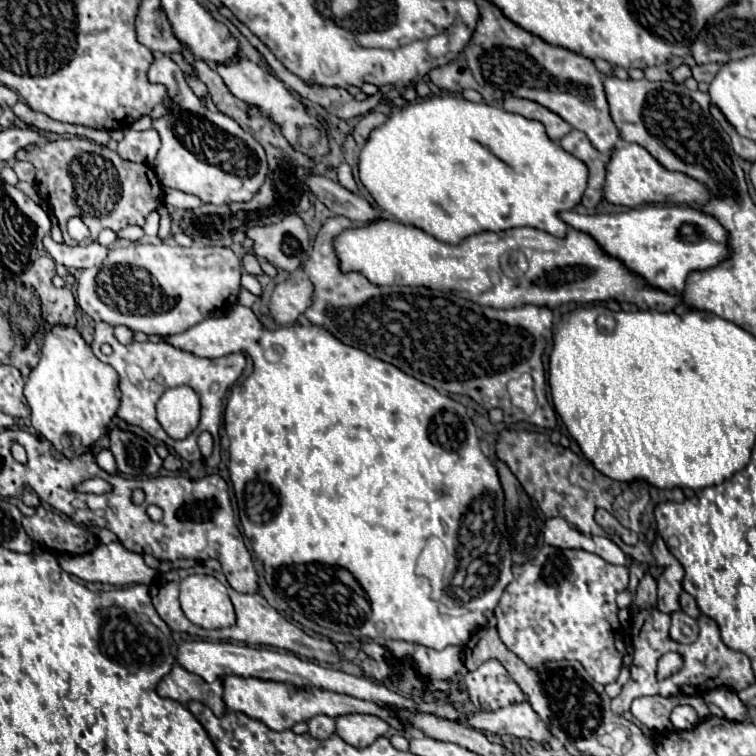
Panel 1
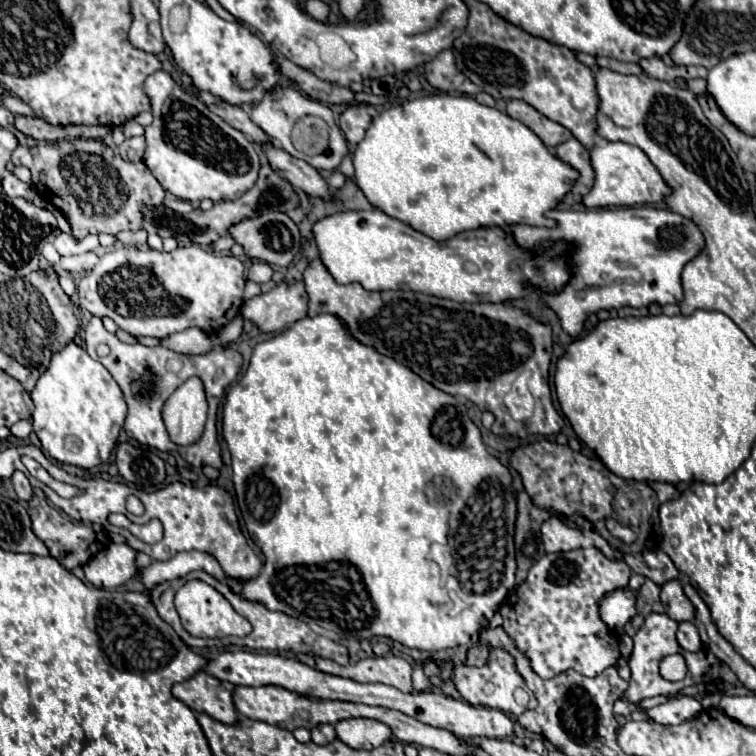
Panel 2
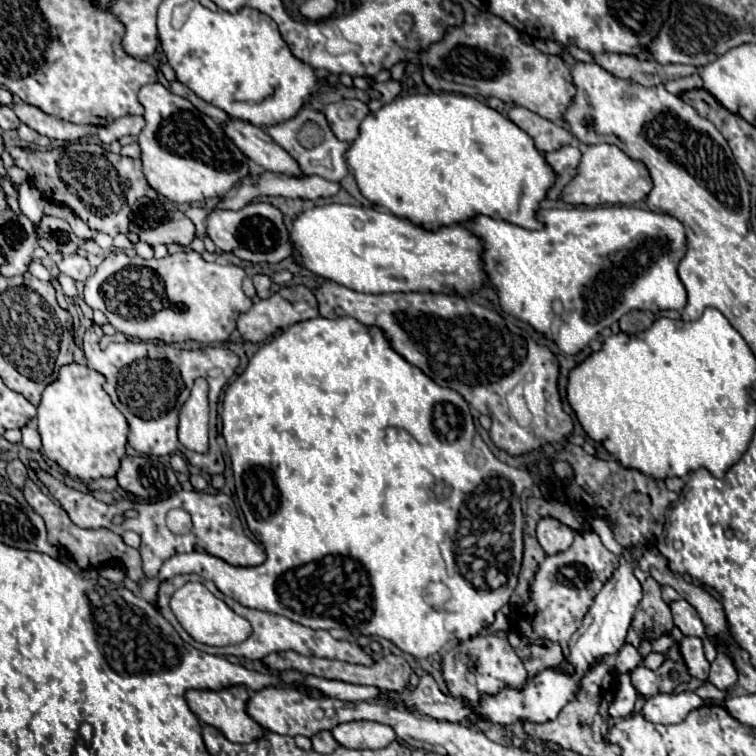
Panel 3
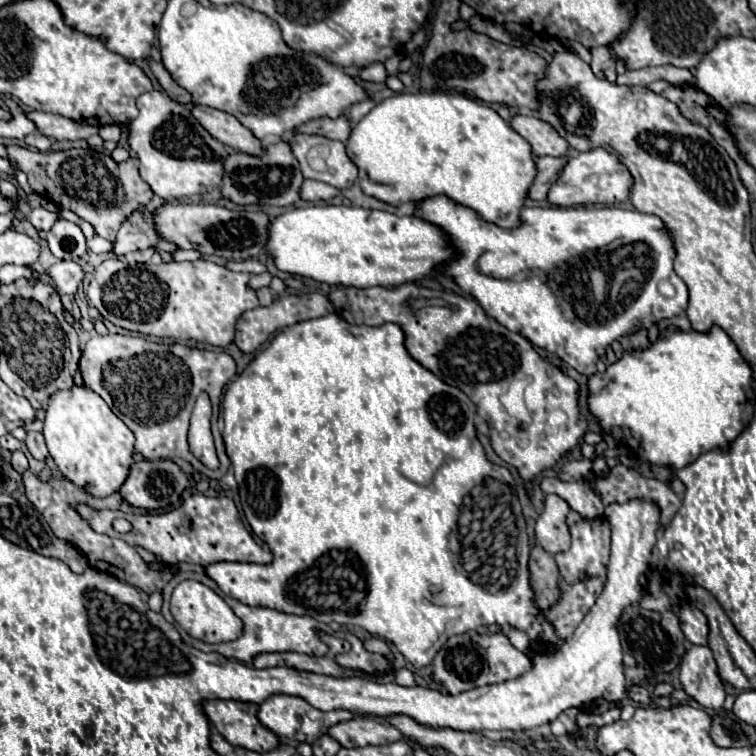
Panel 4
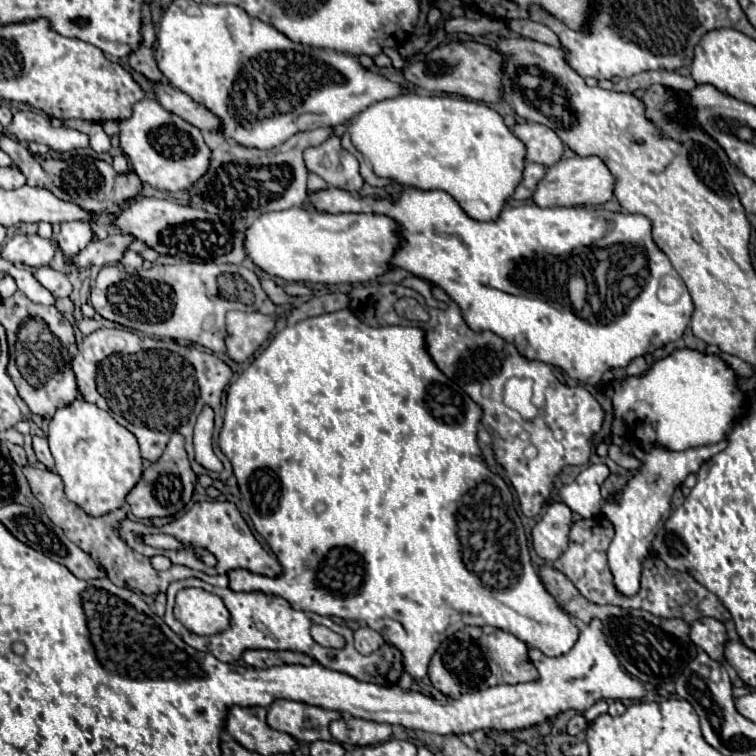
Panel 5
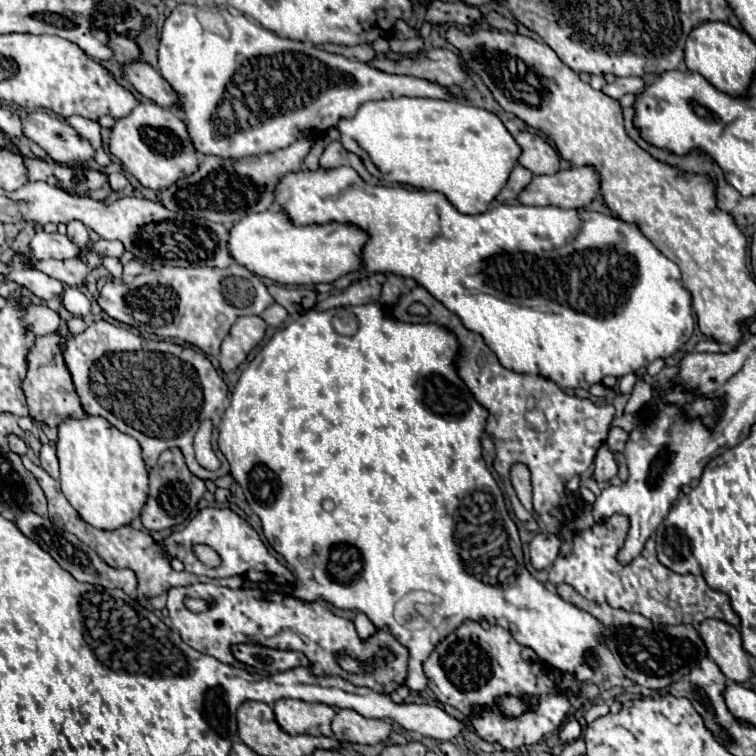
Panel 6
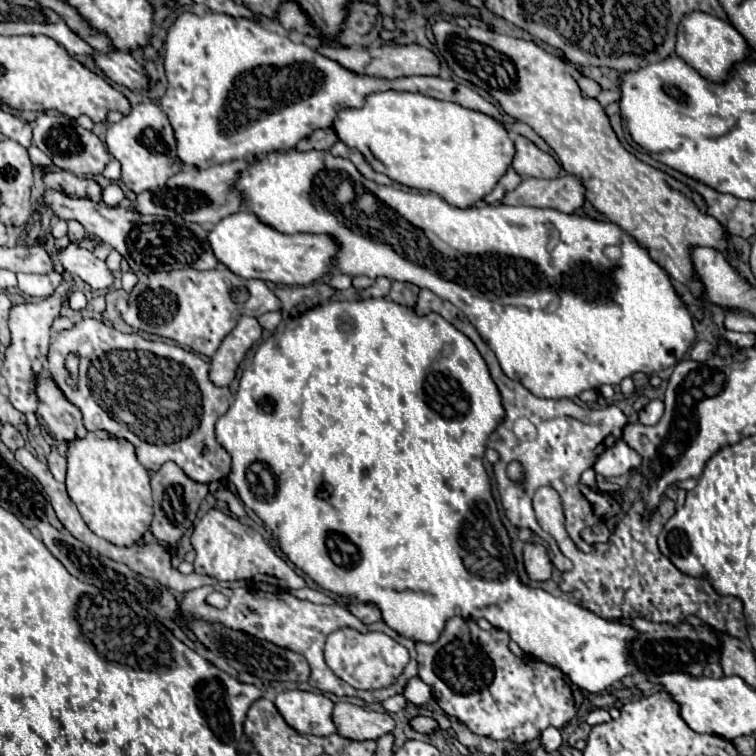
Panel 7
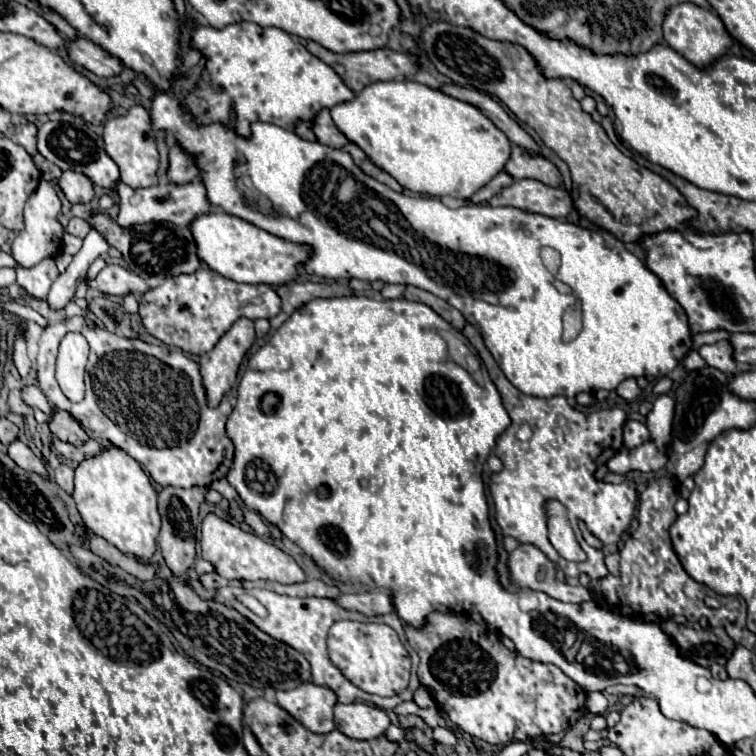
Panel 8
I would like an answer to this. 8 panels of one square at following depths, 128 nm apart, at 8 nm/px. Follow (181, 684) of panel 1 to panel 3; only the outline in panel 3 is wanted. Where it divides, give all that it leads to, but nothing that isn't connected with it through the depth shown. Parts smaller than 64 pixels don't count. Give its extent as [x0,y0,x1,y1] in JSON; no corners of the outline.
[184,686,264,744]

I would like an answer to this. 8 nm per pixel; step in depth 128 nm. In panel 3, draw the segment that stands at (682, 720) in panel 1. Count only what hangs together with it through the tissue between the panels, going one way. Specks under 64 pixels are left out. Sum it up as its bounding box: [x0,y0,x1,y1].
[642,690,704,724]

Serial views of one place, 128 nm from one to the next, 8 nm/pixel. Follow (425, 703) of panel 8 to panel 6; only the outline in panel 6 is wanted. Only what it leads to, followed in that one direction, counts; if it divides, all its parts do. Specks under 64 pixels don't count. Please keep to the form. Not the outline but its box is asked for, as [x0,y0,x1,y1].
[218,304,604,692]

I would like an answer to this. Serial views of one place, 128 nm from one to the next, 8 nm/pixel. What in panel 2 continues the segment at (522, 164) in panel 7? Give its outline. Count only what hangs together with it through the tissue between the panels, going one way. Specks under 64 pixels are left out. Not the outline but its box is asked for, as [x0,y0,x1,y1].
[506,100,572,150]

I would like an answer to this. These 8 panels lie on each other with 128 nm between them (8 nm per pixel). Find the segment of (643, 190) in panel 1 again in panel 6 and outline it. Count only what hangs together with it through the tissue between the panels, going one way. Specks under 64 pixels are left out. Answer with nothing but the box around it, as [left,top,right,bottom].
[518,166,600,208]

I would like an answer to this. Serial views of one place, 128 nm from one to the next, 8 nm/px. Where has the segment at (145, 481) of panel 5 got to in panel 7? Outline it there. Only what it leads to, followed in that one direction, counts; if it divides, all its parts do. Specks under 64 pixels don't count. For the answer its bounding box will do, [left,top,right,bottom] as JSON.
[150,464,208,546]

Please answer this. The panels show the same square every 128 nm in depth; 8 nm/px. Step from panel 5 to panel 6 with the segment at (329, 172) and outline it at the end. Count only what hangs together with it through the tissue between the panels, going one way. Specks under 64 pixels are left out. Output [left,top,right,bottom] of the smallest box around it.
[320,142,372,184]

